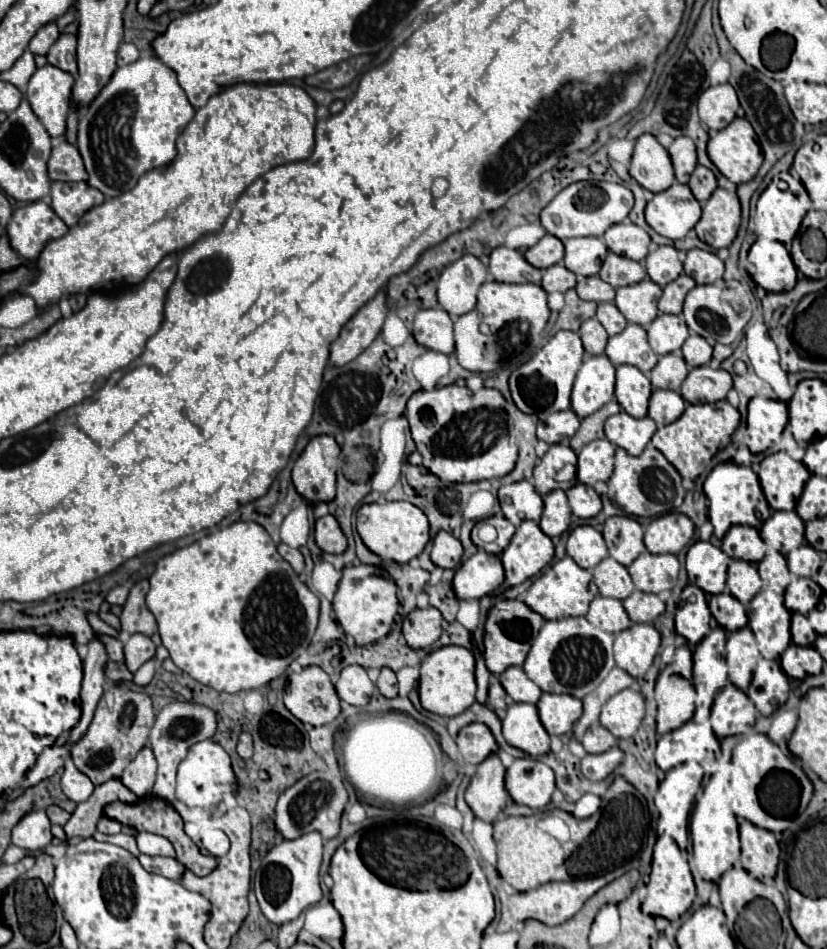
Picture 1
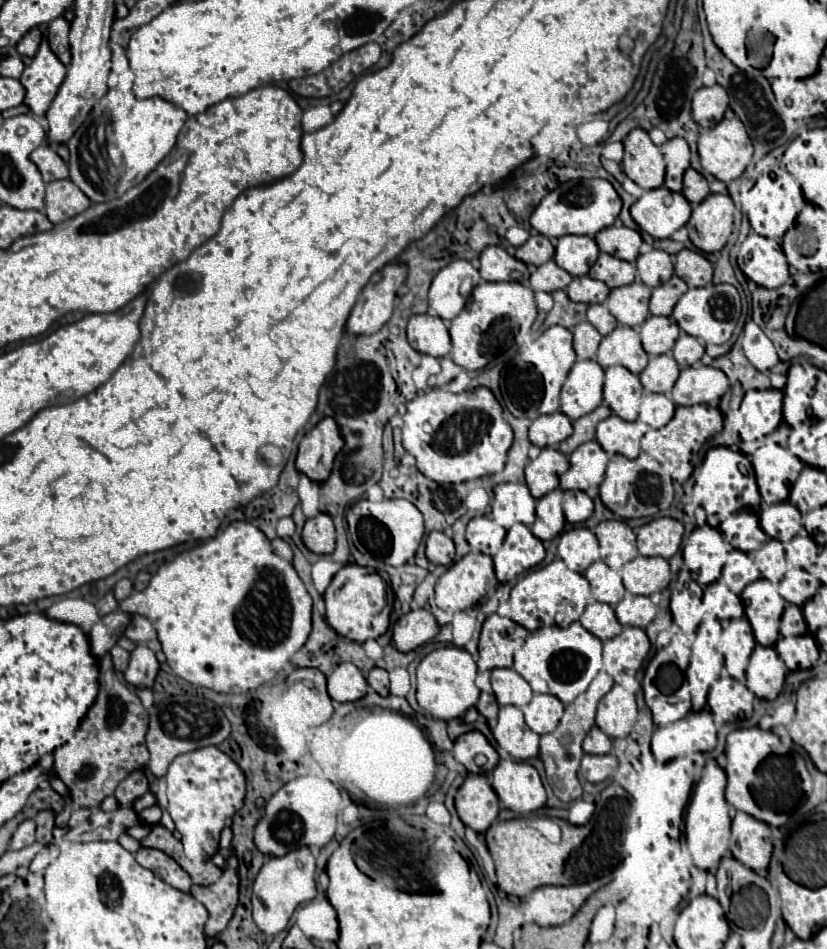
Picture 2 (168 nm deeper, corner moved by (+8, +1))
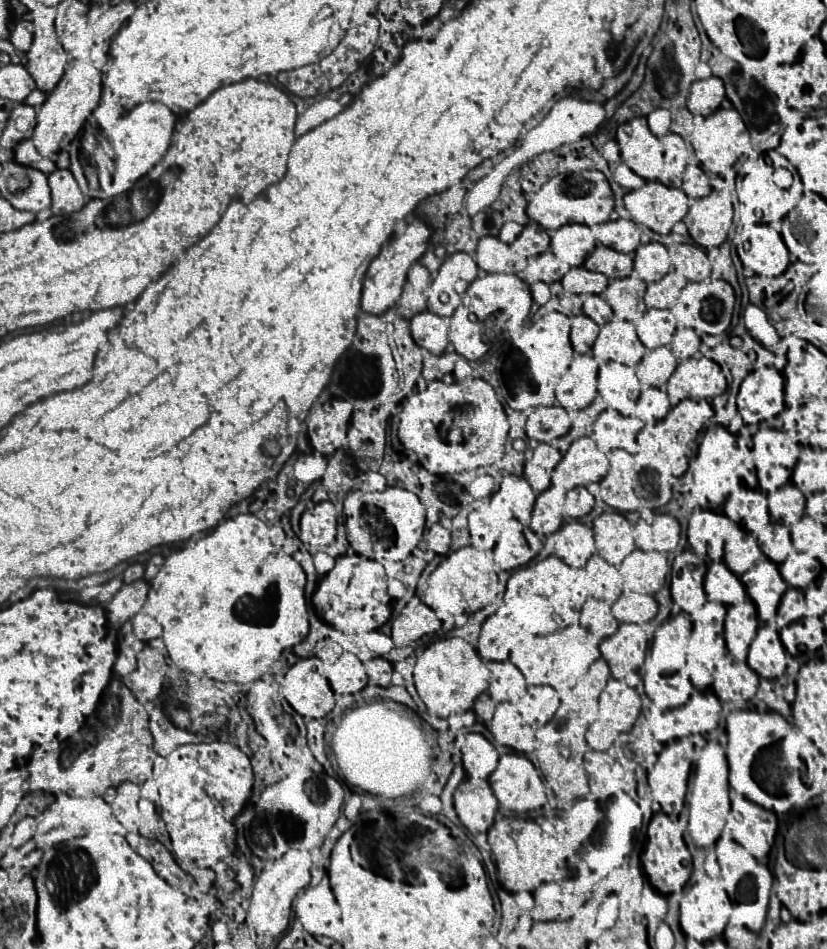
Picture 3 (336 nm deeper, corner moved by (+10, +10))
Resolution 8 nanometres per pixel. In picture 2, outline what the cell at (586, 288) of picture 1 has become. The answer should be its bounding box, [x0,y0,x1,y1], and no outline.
[566,275,610,303]

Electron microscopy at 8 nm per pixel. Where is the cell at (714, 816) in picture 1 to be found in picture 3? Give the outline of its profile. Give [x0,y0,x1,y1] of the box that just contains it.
[688,744,732,848]

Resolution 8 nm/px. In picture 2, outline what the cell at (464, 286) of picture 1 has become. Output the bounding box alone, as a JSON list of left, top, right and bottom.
[430,259,480,321]

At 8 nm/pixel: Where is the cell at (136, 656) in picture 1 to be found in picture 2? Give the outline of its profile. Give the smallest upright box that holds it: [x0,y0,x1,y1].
[124,645,160,689]

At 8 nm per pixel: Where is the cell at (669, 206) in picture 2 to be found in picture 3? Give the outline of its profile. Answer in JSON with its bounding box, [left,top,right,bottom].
[624,180,688,234]

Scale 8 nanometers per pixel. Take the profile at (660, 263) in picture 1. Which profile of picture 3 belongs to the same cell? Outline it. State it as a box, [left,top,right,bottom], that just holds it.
[634,242,672,282]

